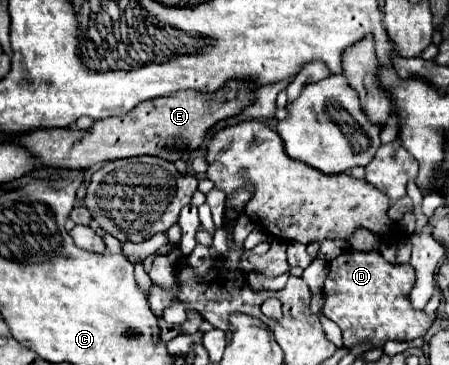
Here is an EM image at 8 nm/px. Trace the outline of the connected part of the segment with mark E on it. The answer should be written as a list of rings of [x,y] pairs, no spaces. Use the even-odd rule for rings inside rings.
[[[229,79],[215,93],[179,91],[167,97],[143,101],[123,117],[107,117],[95,121],[95,125],[87,131],[41,129],[29,135],[21,135],[19,143],[25,145],[43,165],[49,167],[87,169],[93,167],[95,163],[139,157],[139,155],[155,155],[167,161],[177,161],[183,157],[183,153],[199,149],[207,131],[215,123],[239,115],[245,107],[253,103],[255,103],[255,85],[247,79],[245,81]]]

